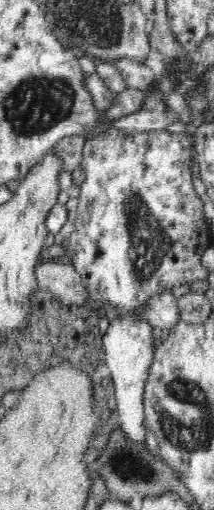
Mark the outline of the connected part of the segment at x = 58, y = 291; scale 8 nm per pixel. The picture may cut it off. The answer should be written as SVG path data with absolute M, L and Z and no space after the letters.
M61 259L40 263L34 270L40 289L51 292L64 304L83 305L89 294L74 265Z

